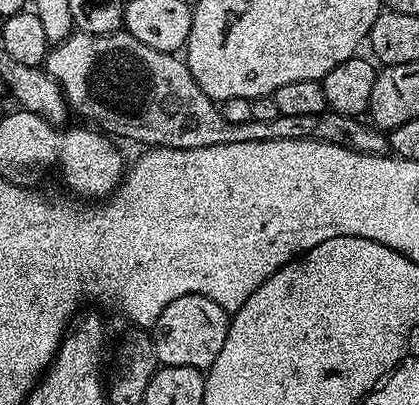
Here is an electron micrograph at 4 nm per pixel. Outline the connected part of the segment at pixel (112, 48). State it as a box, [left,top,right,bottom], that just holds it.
[42,32,389,154]

